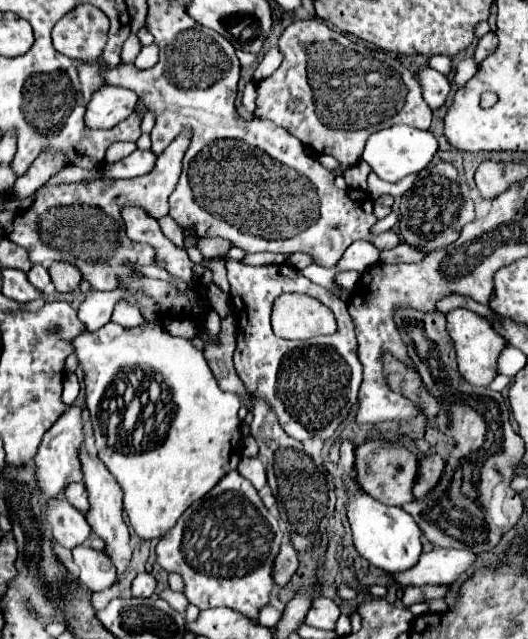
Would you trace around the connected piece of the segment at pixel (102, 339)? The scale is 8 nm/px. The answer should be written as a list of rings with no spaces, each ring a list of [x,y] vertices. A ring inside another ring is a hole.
[[[144,294],[136,297],[146,325],[128,329],[118,323],[106,323],[94,333],[84,329],[72,339],[72,345],[80,367],[84,369],[86,407],[94,425],[98,457],[122,487],[124,511],[134,533],[142,539],[160,539],[196,499],[204,497],[222,475],[238,467],[240,455],[236,453],[234,435],[242,435],[238,419],[242,403],[236,393],[224,393],[218,387],[202,351],[196,349],[190,339],[174,337],[162,327],[156,301]],[[122,369],[150,369],[160,373],[170,387],[176,405],[176,417],[172,419],[166,439],[154,449],[136,455],[124,455],[110,447],[102,421],[100,401],[116,373]]]

